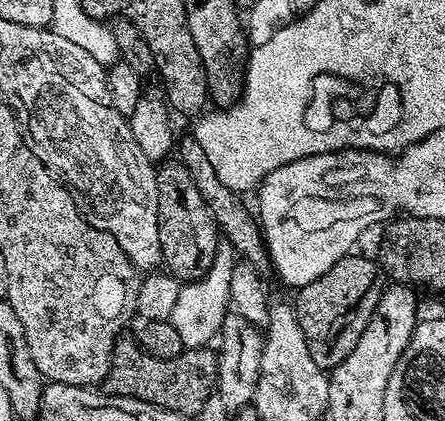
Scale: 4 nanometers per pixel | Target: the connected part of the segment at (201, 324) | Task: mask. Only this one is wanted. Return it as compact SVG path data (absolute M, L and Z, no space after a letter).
M221 238L217 242L214 262L210 269L202 278L185 282L180 287L169 322L176 328L178 337L182 338L186 349L209 346L219 336L230 307L230 278L236 258L233 246L226 238Z

